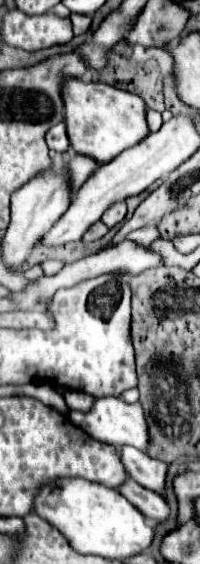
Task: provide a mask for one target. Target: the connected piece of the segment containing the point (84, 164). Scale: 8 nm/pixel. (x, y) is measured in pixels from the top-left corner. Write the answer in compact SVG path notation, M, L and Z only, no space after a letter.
M68 151L62 153L64 159L64 167L68 167L68 175L72 175L72 185L76 187L76 191L82 187L84 179L88 179L88 175L92 175L92 169L96 169L100 163L96 163L94 159L88 159L86 155L70 155Z

